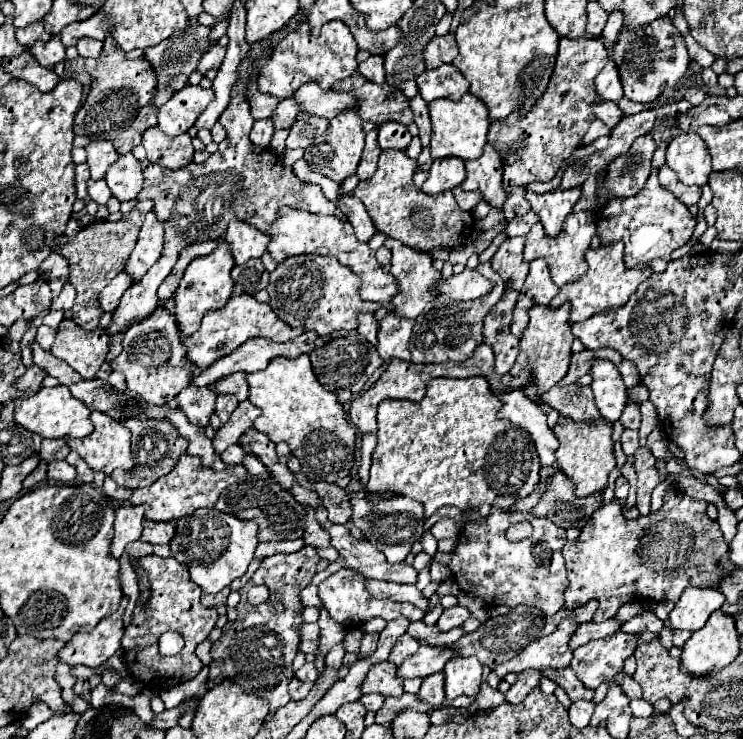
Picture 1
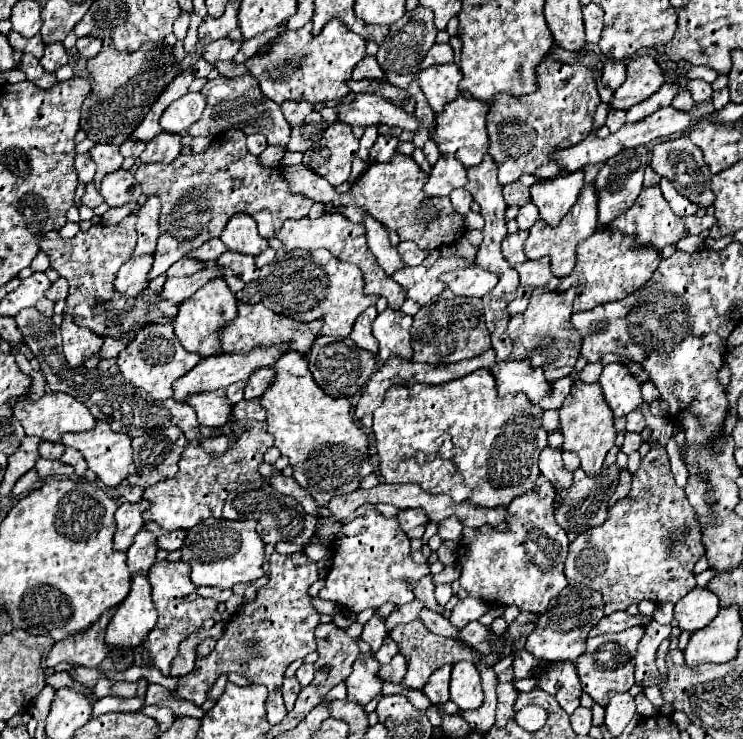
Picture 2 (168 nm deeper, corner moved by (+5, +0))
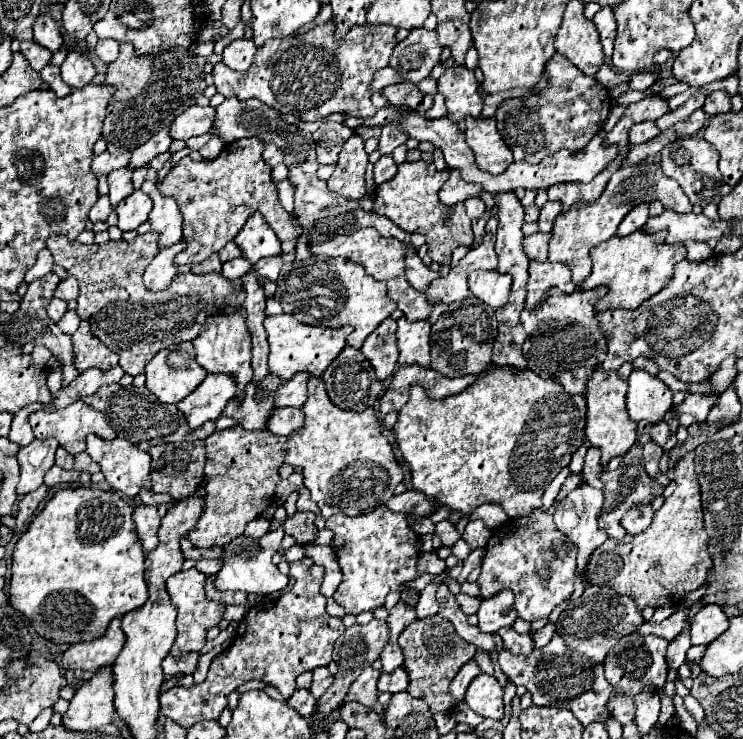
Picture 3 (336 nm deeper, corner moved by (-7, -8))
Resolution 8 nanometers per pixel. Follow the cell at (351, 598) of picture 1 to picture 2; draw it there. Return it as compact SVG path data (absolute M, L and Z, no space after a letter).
M366 510L366 514L346 522L342 532L336 536L336 540L332 544L332 554L334 554L332 568L326 576L326 586L320 590L318 598L336 602L338 606L342 606L344 610L348 610L352 614L358 614L366 608L380 608L386 602L394 602L396 606L412 602L414 594L408 590L406 580L418 580L430 572L426 564L414 564L414 560L410 556L410 540L404 532L400 532L396 528L396 518L394 516L384 518L376 510Z

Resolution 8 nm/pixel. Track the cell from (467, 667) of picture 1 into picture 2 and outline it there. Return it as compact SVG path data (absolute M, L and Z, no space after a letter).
M458 662L452 668L450 700L462 710L476 710L484 702L480 674L472 662Z

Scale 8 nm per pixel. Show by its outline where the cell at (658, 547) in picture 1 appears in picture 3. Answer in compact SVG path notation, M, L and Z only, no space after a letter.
M688 452L674 468L676 488L662 508L654 514L652 526L636 536L624 536L622 540L608 538L594 554L588 566L588 578L592 584L610 586L620 594L628 594L636 600L638 608L644 606L678 606L684 596L706 582L710 556L708 534L702 526L702 500L700 484L694 470L694 452Z

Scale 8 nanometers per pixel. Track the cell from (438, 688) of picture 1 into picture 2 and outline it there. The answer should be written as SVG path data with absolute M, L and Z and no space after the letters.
M446 664L442 668L438 668L426 682L426 686L422 688L422 692L428 696L428 700L432 704L444 704L448 700L448 684L450 684L450 670L452 666Z

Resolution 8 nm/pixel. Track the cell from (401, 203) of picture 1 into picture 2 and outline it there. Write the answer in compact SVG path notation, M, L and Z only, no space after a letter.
M394 154L390 162L370 164L366 172L360 176L360 180L344 194L338 194L334 186L330 186L322 176L312 174L304 164L284 168L284 178L288 180L294 192L300 192L312 198L314 202L324 202L332 206L336 204L336 208L346 208L346 206L364 208L372 218L384 224L384 228L396 230L400 240L412 240L420 248L450 246L458 242L466 230L464 216L454 212L450 198L424 196L422 186L428 180L428 174L422 172L420 166L404 154Z

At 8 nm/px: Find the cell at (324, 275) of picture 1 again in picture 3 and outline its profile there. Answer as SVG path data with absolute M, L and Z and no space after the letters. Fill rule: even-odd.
M302 244L296 248L296 260L282 266L276 284L276 290L282 290L276 294L276 298L282 300L280 304L284 312L296 316L300 322L310 326L324 324L330 328L340 328L346 324L354 326L354 332L348 336L348 344L354 348L360 348L366 336L396 310L396 302L388 298L386 282L374 280L364 272L360 264L354 264L348 258L316 256L308 252L308 248L302 250ZM292 280L304 282L306 288L292 292Z

